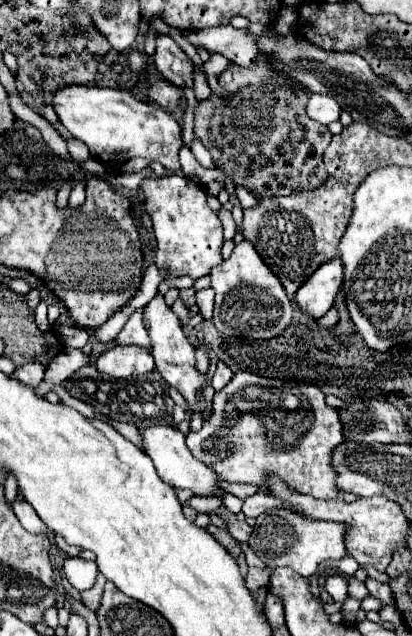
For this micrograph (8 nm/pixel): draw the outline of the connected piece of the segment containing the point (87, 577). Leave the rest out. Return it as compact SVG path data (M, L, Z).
M73 556L73 558L65 558L63 572L65 572L65 578L69 580L69 584L75 590L83 592L83 590L89 590L95 584L97 564L89 562L89 560L83 560L79 556Z

